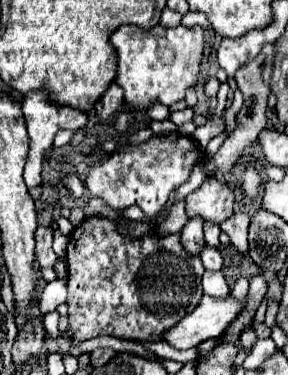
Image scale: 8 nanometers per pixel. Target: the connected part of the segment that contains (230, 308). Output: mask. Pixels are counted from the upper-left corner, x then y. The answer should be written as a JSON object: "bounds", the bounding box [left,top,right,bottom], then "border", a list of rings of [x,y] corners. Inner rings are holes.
{"bounds":[163,295,245,349],"border":[[[203,295],[201,303],[197,305],[197,309],[193,313],[189,313],[187,317],[183,317],[183,321],[179,321],[179,325],[173,325],[173,329],[167,329],[167,333],[163,333],[163,341],[167,341],[171,347],[175,349],[191,349],[197,347],[199,343],[207,341],[207,339],[217,339],[225,333],[225,329],[241,315],[241,311],[245,309],[245,305],[241,307],[239,301],[235,301],[231,295],[227,299],[213,299]]]}

